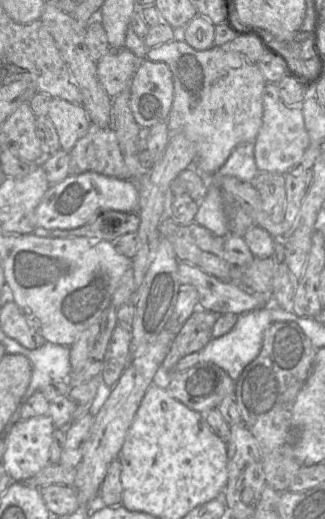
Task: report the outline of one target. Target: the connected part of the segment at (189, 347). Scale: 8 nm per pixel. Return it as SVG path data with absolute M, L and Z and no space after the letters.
M198 308L175 336L169 353L158 368L154 384L168 389L177 362L186 355L199 352L212 339L212 328L219 314Z

